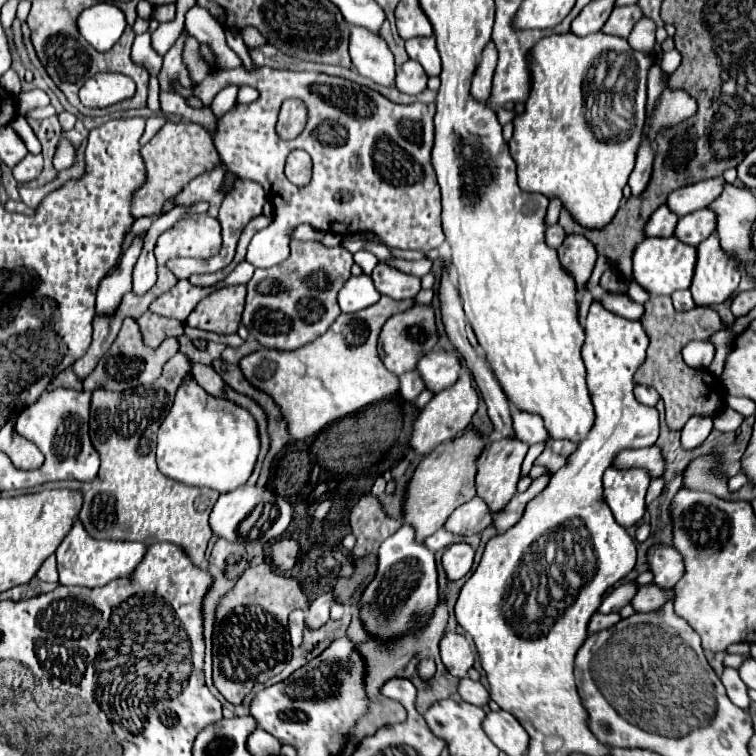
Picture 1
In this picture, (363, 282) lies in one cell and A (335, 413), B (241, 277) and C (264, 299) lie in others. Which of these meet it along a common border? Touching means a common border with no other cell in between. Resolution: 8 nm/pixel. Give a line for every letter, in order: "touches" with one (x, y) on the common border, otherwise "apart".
A: touches (364, 308)
B: apart
C: touches (339, 291)

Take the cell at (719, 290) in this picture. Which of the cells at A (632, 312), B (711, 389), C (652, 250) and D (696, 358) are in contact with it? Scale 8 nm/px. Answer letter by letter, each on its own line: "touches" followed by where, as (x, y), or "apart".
A: apart
B: touches (704, 306)
C: touches (694, 267)
D: apart

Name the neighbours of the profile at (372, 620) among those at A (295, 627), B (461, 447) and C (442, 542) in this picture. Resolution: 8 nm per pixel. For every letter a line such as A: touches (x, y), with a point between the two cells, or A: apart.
A: apart
B: touches (415, 531)
C: touches (428, 548)

